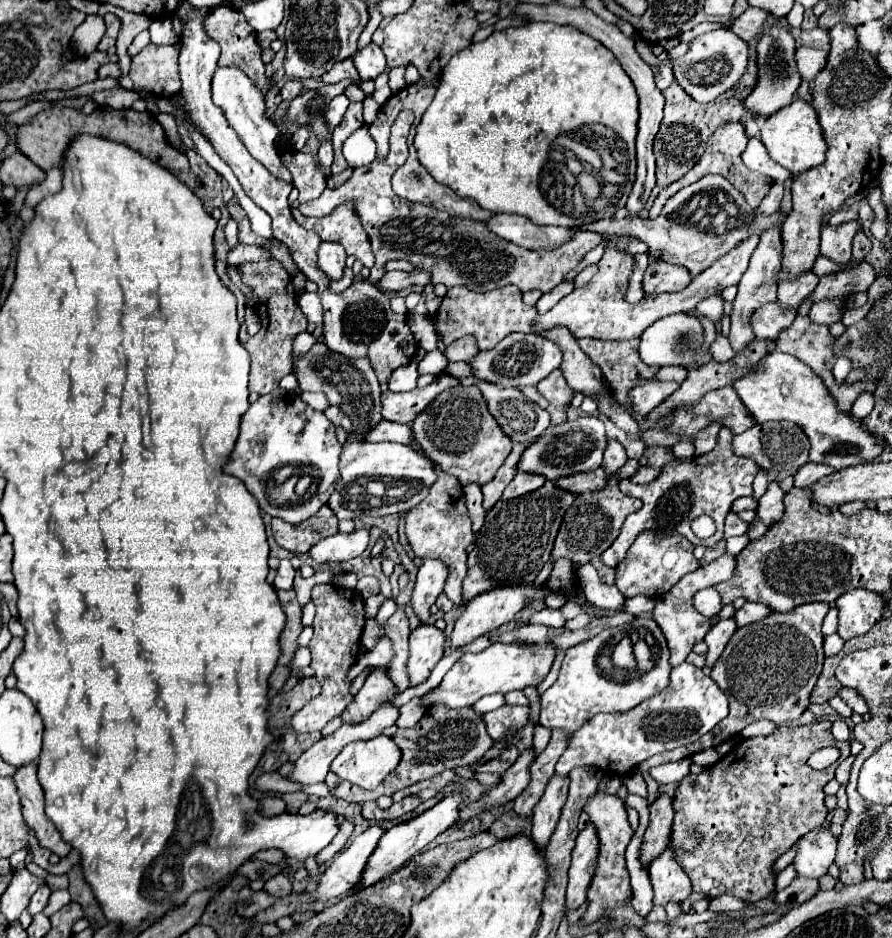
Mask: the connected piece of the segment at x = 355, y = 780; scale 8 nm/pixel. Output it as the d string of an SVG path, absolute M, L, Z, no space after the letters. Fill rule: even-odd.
M390 736L352 742L334 758L330 770L364 790L374 790L400 762L402 750Z

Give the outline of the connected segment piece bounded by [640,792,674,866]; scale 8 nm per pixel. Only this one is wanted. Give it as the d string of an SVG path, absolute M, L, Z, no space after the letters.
M660 794L654 804L650 804L650 826L644 834L640 860L642 866L650 864L670 842L672 832L672 820L674 820L674 808L672 798L668 794Z

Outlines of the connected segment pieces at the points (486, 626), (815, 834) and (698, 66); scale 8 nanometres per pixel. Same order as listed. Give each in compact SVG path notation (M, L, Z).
M534 582L530 584L512 584L512 586L502 586L502 588L492 588L488 592L482 592L480 596L472 598L466 604L466 610L460 614L460 618L456 620L454 632L450 636L452 646L464 646L468 642L472 642L474 638L510 622L526 604L526 600L544 600L544 590L542 586L536 586Z
M816 828L798 840L798 850L792 860L796 874L804 878L822 878L836 854L836 836L830 828Z
M720 28L698 36L690 44L690 50L674 62L672 70L674 70L676 82L696 102L712 102L742 78L742 74L746 72L746 66L748 66L748 44L740 40L732 30Z

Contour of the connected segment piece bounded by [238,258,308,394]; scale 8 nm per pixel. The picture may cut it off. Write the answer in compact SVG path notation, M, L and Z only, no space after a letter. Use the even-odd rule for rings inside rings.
M276 258L260 260L250 266L240 264L238 272L242 276L242 281L248 284L252 288L252 292L258 296L258 300L262 300L262 302L258 302L258 314L262 316L262 328L256 336L252 336L244 344L244 348L248 350L250 358L252 358L250 390L258 392L258 394L268 394L278 388L278 382L286 374L292 372L292 342L294 342L296 334L300 334L308 328L308 320L296 302L294 286L288 286L292 280L290 274L282 268L282 264Z

